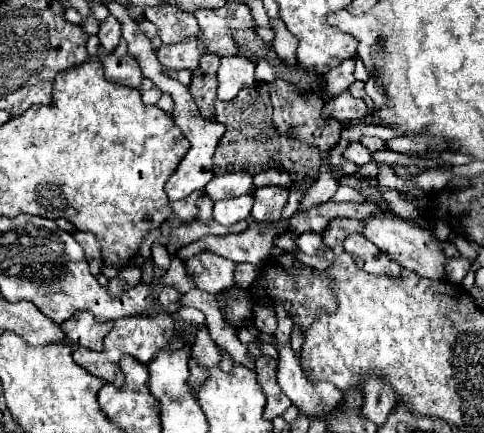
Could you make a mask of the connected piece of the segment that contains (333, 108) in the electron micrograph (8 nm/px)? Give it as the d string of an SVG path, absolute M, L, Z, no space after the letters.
M349 91L339 93L337 97L331 97L325 101L323 107L323 115L327 117L335 117L337 121L353 121L353 119L361 119L369 113L367 105L363 99L355 99Z

